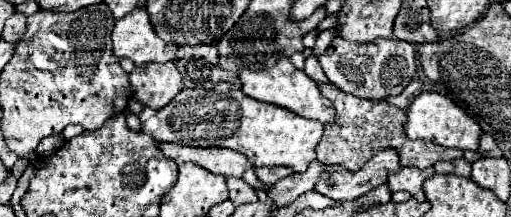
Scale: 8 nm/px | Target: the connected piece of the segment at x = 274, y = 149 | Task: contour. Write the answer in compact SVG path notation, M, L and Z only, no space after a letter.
M218 83L210 91L184 89L182 93L178 93L178 97L174 97L174 101L170 105L166 105L166 109L160 109L158 113L154 113L144 107L138 113L138 117L142 121L142 133L154 137L160 143L170 141L170 143L192 145L192 147L234 149L234 151L246 155L254 167L290 167L294 173L304 173L308 169L308 165L316 159L316 145L320 143L320 137L324 131L322 123L318 123L318 121L308 121L308 119L302 119L302 117L282 109L282 107L254 101L252 97L244 95L238 87L226 85L226 83Z

